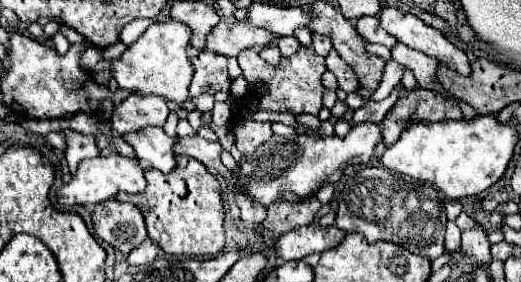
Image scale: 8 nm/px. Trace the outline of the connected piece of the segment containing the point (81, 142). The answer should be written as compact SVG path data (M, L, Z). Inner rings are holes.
M65 128L63 134L65 134L65 140L67 140L65 158L69 162L69 172L73 174L81 160L97 156L99 150L97 150L97 144L95 144L95 136L85 136L85 134L71 130L71 128Z

